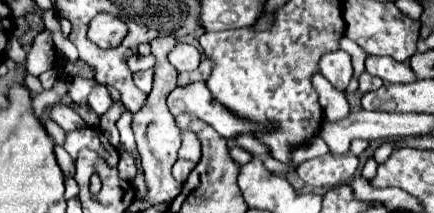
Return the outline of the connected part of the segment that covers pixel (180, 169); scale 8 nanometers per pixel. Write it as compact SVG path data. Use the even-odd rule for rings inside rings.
M178 159L172 167L172 175L178 182L184 183L196 164L187 160Z

